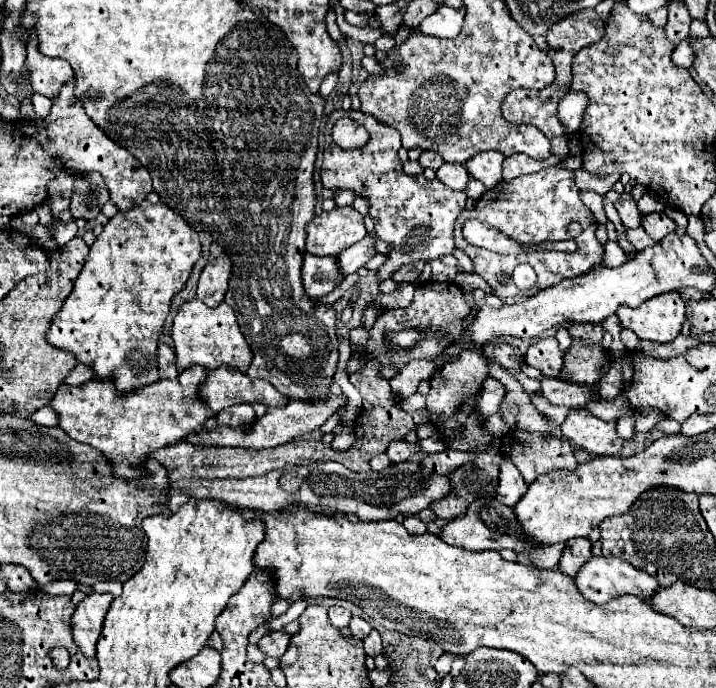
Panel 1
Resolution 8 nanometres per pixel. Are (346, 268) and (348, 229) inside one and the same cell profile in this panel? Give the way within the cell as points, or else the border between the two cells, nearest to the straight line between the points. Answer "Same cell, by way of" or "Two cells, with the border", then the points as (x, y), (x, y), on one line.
Two cells, with the border (336, 258), (342, 253), (342, 250), (350, 248), (350, 246), (353, 246), (354, 244), (361, 242), (366, 237), (367, 232)

